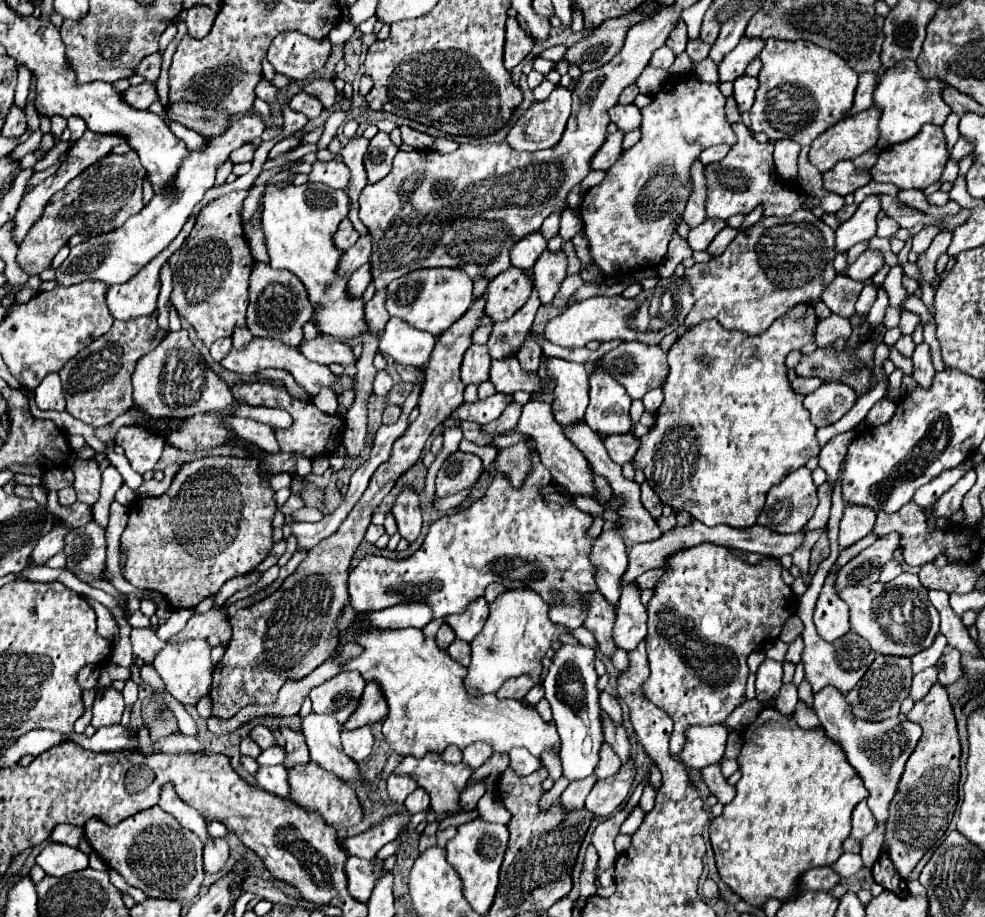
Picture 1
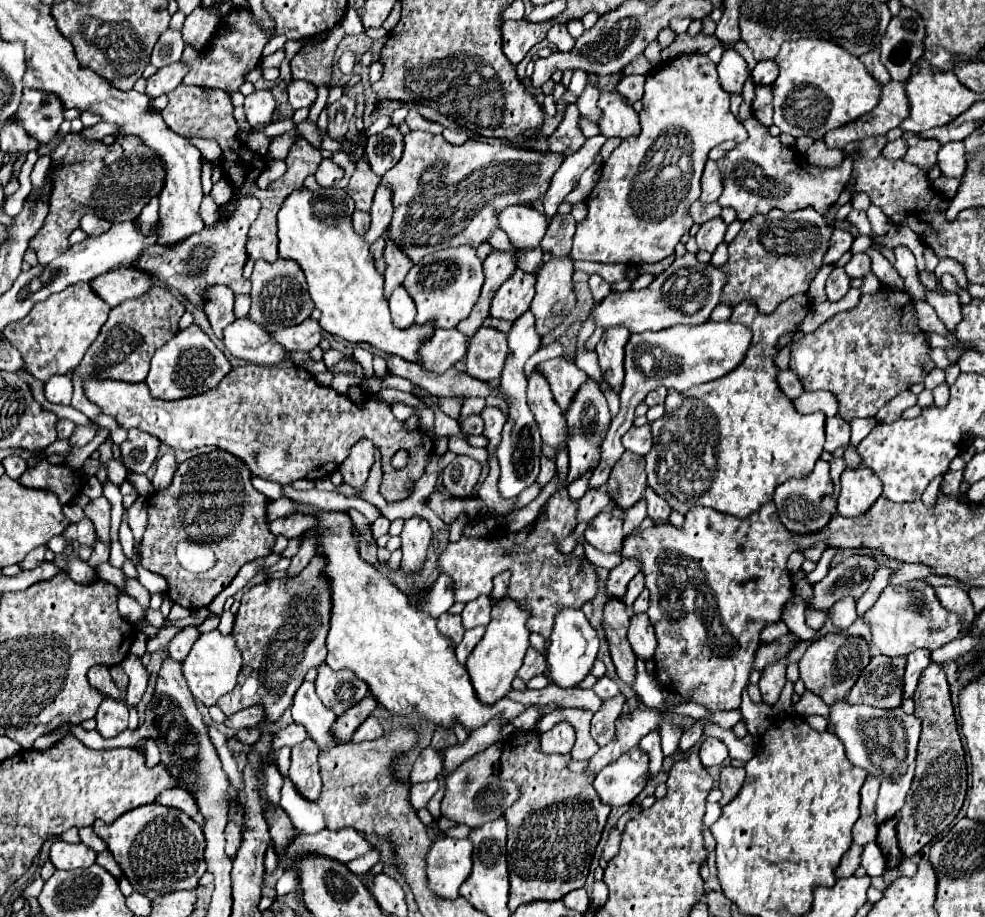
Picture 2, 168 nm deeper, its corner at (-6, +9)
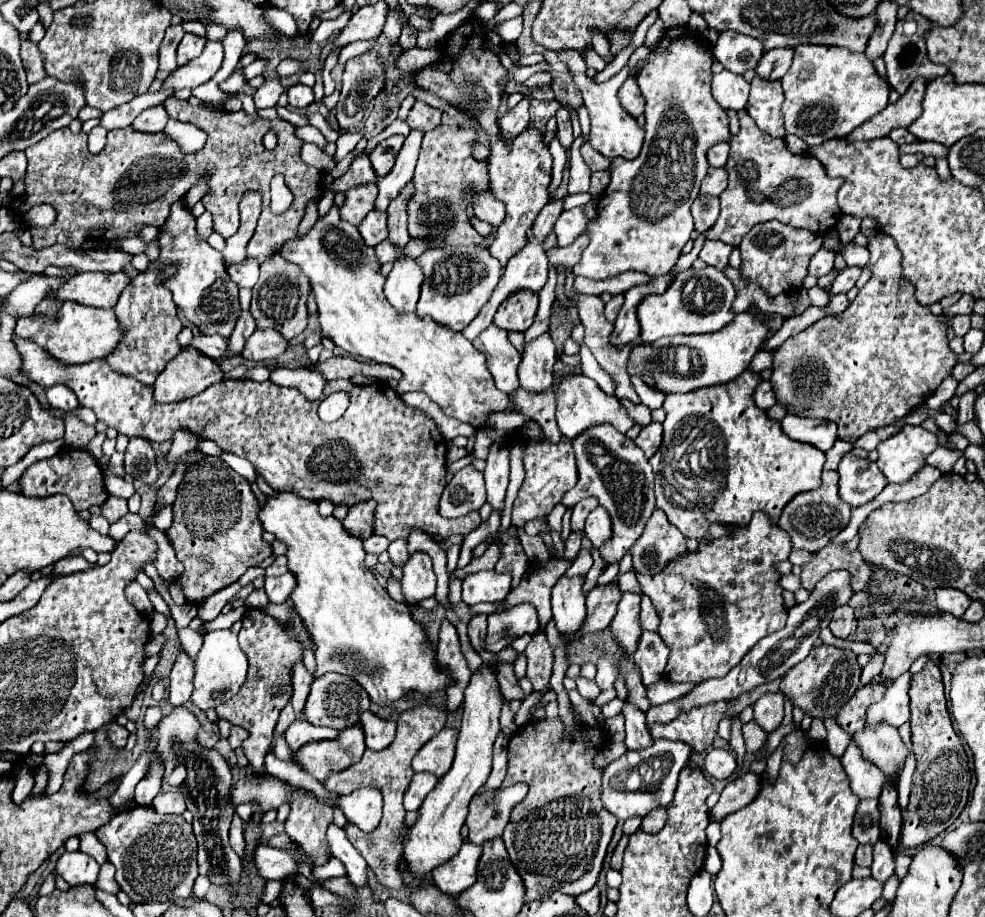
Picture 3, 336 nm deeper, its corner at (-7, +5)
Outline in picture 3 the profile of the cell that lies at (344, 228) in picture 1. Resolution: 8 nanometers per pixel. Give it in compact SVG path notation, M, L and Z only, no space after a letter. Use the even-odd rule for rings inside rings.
M381 210L369 212L365 222L361 222L359 232L361 232L367 246L377 246L379 242L387 240L387 236L389 236L389 232L387 232L387 212L381 212Z

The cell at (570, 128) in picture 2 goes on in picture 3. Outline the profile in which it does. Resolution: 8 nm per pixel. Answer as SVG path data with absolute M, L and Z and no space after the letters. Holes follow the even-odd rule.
M583 144L583 146L581 146L581 156L583 156L585 164L591 168L591 172L609 170L609 168L611 168L609 158L605 158L603 154L597 154L597 150L593 150L589 144Z

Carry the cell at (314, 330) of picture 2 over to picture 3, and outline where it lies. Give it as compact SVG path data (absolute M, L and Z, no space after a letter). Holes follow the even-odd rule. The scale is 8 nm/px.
M257 328L247 338L241 356L245 360L261 362L261 360L275 360L285 350L287 350L287 340L281 338L281 334L277 334L277 330L259 330Z

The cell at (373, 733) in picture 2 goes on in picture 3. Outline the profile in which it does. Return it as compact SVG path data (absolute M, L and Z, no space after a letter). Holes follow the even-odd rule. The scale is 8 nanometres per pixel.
M367 710L367 712L361 714L361 728L363 728L363 734L365 734L367 748L369 750L383 750L385 746L389 746L393 742L397 722L377 718L373 712Z

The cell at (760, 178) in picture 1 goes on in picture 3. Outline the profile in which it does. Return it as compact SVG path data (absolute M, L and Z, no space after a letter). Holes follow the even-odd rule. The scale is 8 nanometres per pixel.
M745 110L737 112L739 134L729 140L729 160L725 170L729 172L729 186L719 196L721 214L717 222L707 230L707 240L721 240L731 246L739 246L741 238L761 222L779 220L793 228L805 228L813 234L827 234L841 218L837 204L839 178L829 178L823 172L821 162L811 154L791 154L783 138L773 138L749 118Z

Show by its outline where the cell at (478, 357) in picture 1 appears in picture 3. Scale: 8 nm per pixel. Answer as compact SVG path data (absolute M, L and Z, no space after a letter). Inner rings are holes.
M491 324L473 340L473 346L481 354L485 354L487 368L489 368L497 388L501 392L507 392L507 394L515 392L519 388L517 366L519 366L521 354L507 340L505 330Z

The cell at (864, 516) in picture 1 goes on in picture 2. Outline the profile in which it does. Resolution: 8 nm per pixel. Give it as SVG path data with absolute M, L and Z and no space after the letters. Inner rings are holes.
M866 466L842 472L842 490L838 498L838 512L846 518L858 518L866 514L882 494L880 480Z

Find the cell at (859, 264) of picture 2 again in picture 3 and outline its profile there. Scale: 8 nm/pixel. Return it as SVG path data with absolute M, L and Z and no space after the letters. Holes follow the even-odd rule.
M845 268L835 280L833 280L833 284L831 284L831 294L847 294L853 286L855 286L855 282L857 282L857 278L859 278L859 274L861 274L861 268Z

